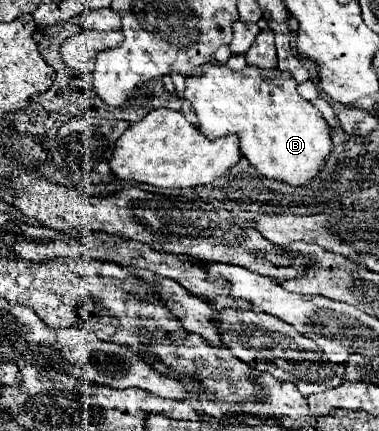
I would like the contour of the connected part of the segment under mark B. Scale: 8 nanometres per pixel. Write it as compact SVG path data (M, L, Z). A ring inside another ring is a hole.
M212 66L204 76L186 76L186 92L184 98L194 106L200 124L202 134L208 140L224 138L230 134L236 134L240 140L240 152L242 156L256 168L256 172L264 178L278 180L290 186L310 186L312 180L318 178L322 172L326 158L332 152L332 140L328 122L324 120L322 112L314 108L308 100L304 100L298 90L296 82L288 72L270 70L262 72L258 68L246 66L242 72L232 72L226 66Z

